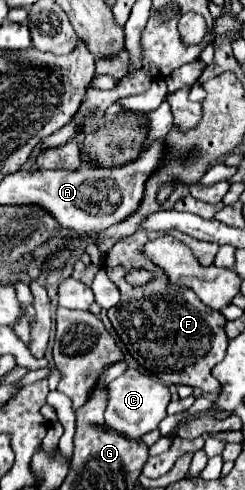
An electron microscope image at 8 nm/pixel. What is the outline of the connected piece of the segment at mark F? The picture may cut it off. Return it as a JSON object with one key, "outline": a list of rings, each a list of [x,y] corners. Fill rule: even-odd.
{"outline":[[[137,230],[134,234],[118,241],[112,250],[106,254],[106,274],[108,278],[118,286],[122,298],[120,302],[108,310],[108,318],[118,332],[120,340],[126,344],[128,352],[138,360],[138,364],[152,376],[158,376],[166,384],[186,384],[192,388],[200,388],[202,392],[220,392],[220,382],[212,376],[212,368],[226,356],[228,338],[224,332],[226,318],[206,308],[198,296],[186,288],[186,286],[174,286],[168,284],[168,276],[165,276],[160,268],[154,265],[143,253],[143,247],[149,240],[155,240],[165,234],[170,234],[184,242],[194,256],[198,256],[198,262],[202,266],[210,266],[218,244],[200,242],[192,236],[186,236],[178,230],[169,232]],[[130,268],[145,268],[154,274],[152,284],[146,288],[130,288],[122,276]]]}

